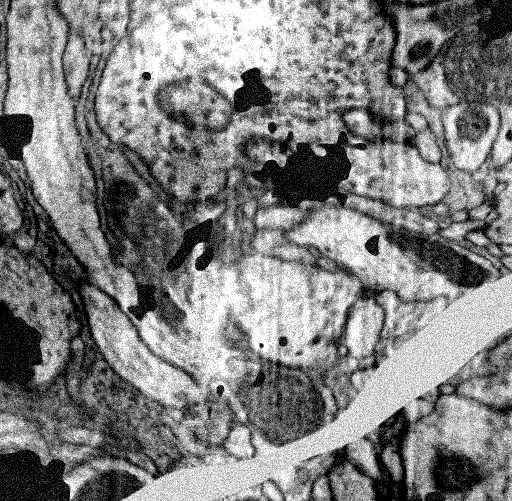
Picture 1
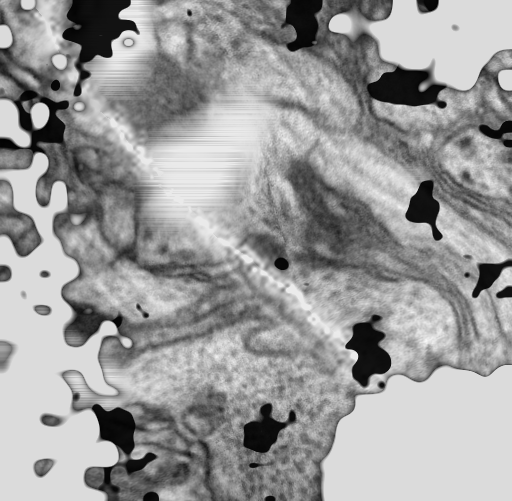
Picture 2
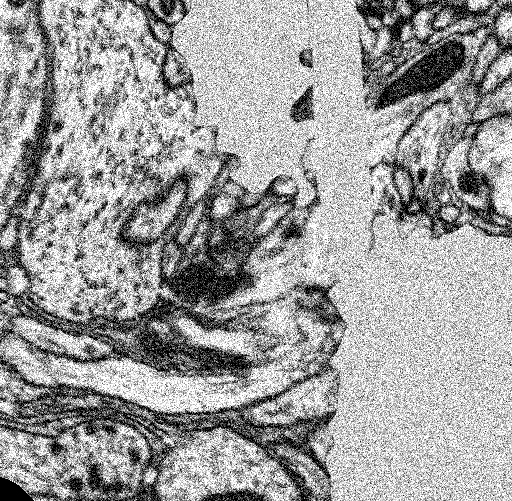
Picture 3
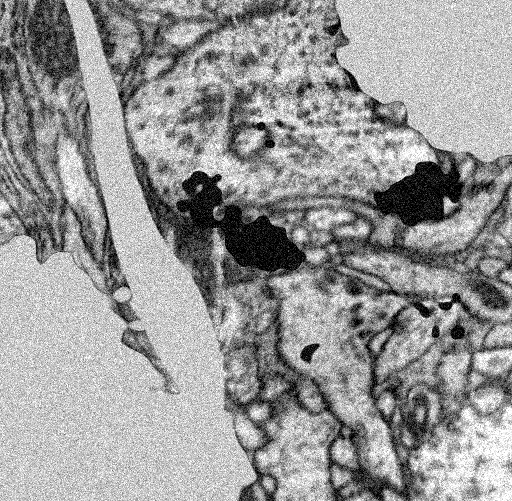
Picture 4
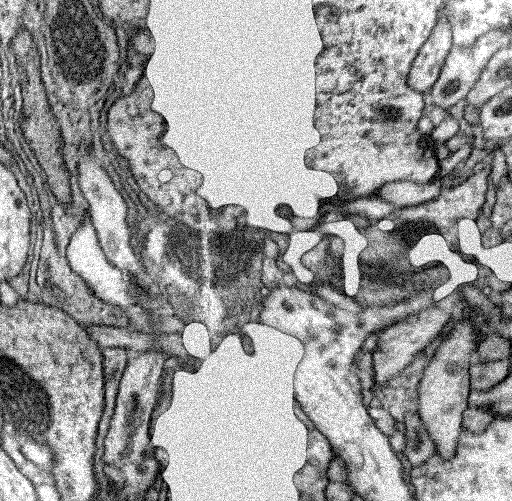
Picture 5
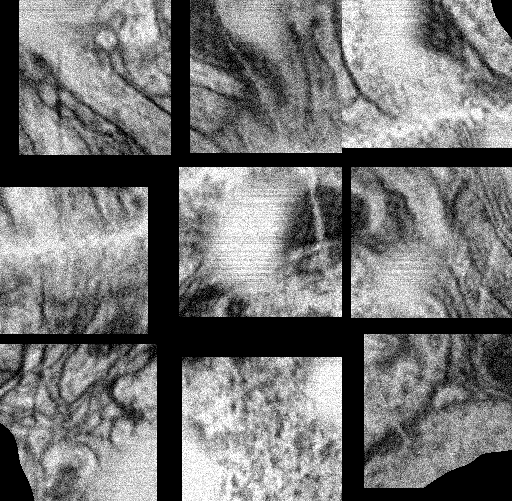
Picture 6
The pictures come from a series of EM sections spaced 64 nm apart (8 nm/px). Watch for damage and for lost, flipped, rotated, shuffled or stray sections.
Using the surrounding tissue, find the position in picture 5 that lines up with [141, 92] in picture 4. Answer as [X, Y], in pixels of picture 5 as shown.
[124, 96]

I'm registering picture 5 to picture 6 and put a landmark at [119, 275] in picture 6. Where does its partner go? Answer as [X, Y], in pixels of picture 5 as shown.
[389, 302]

